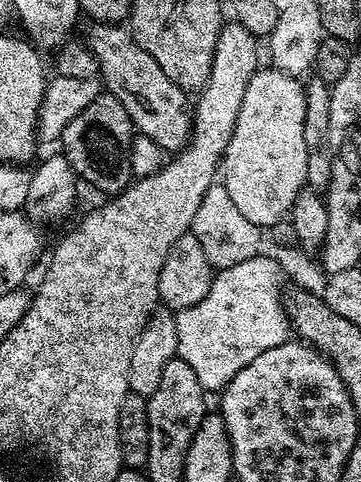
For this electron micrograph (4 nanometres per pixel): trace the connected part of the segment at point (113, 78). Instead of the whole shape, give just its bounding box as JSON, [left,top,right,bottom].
[85,22,193,153]

